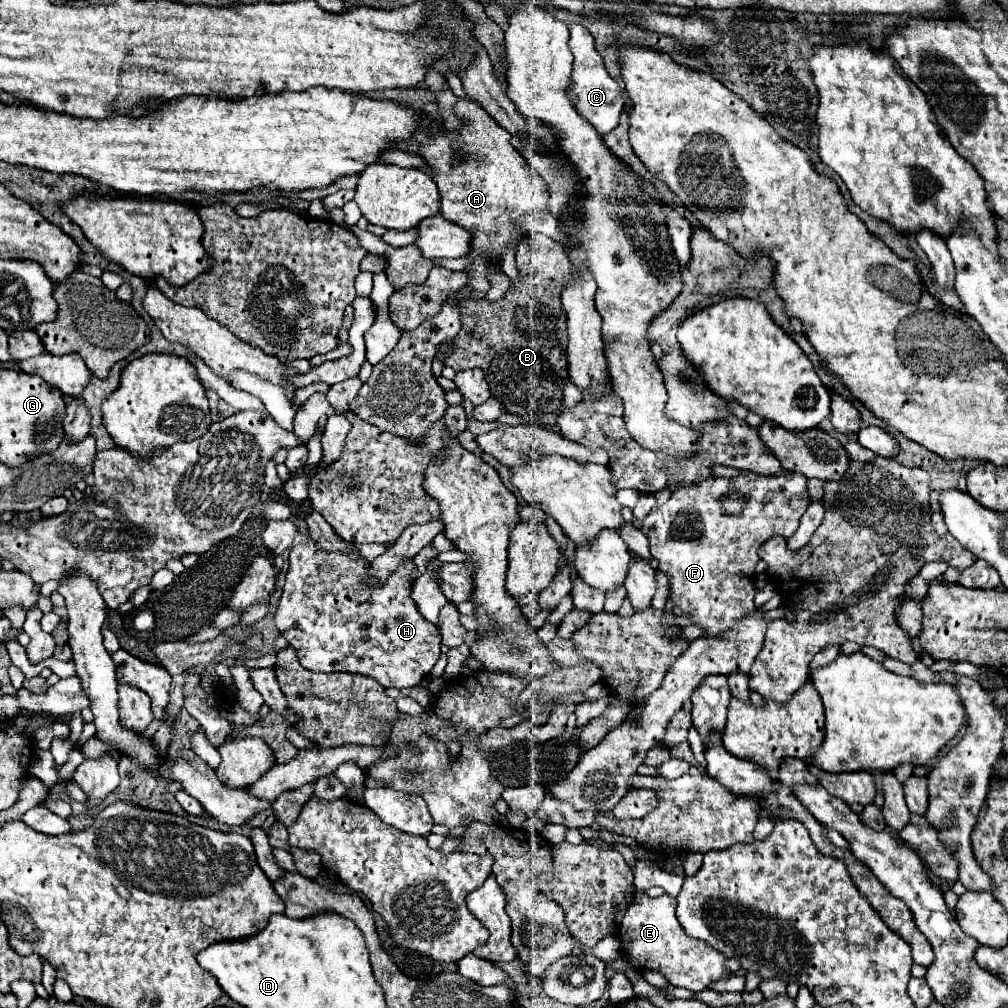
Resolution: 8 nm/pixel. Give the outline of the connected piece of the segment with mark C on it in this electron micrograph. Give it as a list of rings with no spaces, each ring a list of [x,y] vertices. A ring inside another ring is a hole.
[[[569,24],[569,32],[571,32],[569,48],[575,56],[575,64],[573,64],[571,88],[567,90],[567,96],[569,100],[573,100],[573,106],[581,118],[585,118],[601,136],[609,134],[619,124],[619,114],[623,110],[623,92],[617,86],[617,82],[607,74],[603,66],[603,58],[593,46],[591,32],[581,24]]]

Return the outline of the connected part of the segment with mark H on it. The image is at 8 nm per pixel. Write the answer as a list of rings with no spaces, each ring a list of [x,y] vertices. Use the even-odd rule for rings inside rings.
[[[313,540],[295,544],[291,548],[291,552],[289,552],[289,572],[287,572],[287,582],[285,582],[285,588],[283,588],[283,596],[281,596],[279,606],[275,610],[275,626],[285,636],[285,640],[297,650],[297,658],[299,658],[301,666],[307,668],[307,670],[327,672],[327,674],[331,674],[331,672],[355,672],[355,674],[375,678],[385,688],[409,688],[409,686],[415,686],[423,676],[427,676],[431,672],[431,668],[435,666],[435,662],[439,660],[439,654],[441,654],[441,636],[439,636],[437,626],[421,616],[415,600],[411,598],[411,590],[413,590],[413,584],[415,584],[415,578],[411,578],[411,574],[417,572],[417,564],[415,564],[413,558],[405,558],[399,564],[399,568],[393,570],[393,574],[389,574],[385,584],[375,584],[375,578],[369,576],[369,568],[371,568],[371,562],[367,558],[363,558],[363,556],[349,556],[345,552],[325,552],[325,550],[319,550],[319,546]]]

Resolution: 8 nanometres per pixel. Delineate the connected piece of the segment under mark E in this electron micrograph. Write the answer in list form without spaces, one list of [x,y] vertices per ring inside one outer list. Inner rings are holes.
[[[635,894],[633,904],[629,906],[619,926],[621,948],[629,956],[631,964],[639,970],[659,970],[671,986],[687,988],[693,992],[709,990],[713,982],[733,976],[733,972],[725,968],[727,956],[721,956],[721,952],[717,952],[711,944],[705,944],[705,940],[697,940],[685,934],[675,916],[675,906],[677,902],[669,894],[663,894],[659,898]]]

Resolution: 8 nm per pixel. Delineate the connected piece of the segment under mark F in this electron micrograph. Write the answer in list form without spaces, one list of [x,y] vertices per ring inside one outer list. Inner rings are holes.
[[[741,472],[735,478],[709,478],[701,480],[701,484],[691,484],[687,488],[679,488],[671,494],[671,498],[663,504],[653,508],[647,518],[643,520],[643,534],[649,538],[651,556],[657,558],[659,570],[671,576],[671,600],[675,606],[681,608],[683,614],[693,616],[693,624],[703,628],[703,636],[723,634],[733,626],[735,620],[751,614],[755,610],[753,604],[753,574],[759,562],[757,550],[759,546],[769,540],[771,536],[789,538],[809,506],[807,494],[807,478],[781,472],[781,476],[757,476],[755,472]],[[729,492],[747,494],[747,508],[739,516],[725,516],[719,508],[719,498]]]

